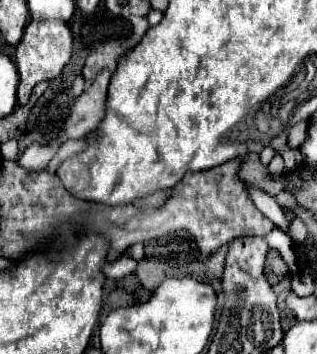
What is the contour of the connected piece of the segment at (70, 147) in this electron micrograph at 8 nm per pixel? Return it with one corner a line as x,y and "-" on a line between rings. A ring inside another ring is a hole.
81,138
81,140
67,140
67,142
63,142
63,144
59,146
57,154
53,156
53,160
49,162
49,172
55,172
57,166
59,166
65,158
69,158
69,156
81,152
83,148
85,148
85,140
83,140
83,138

